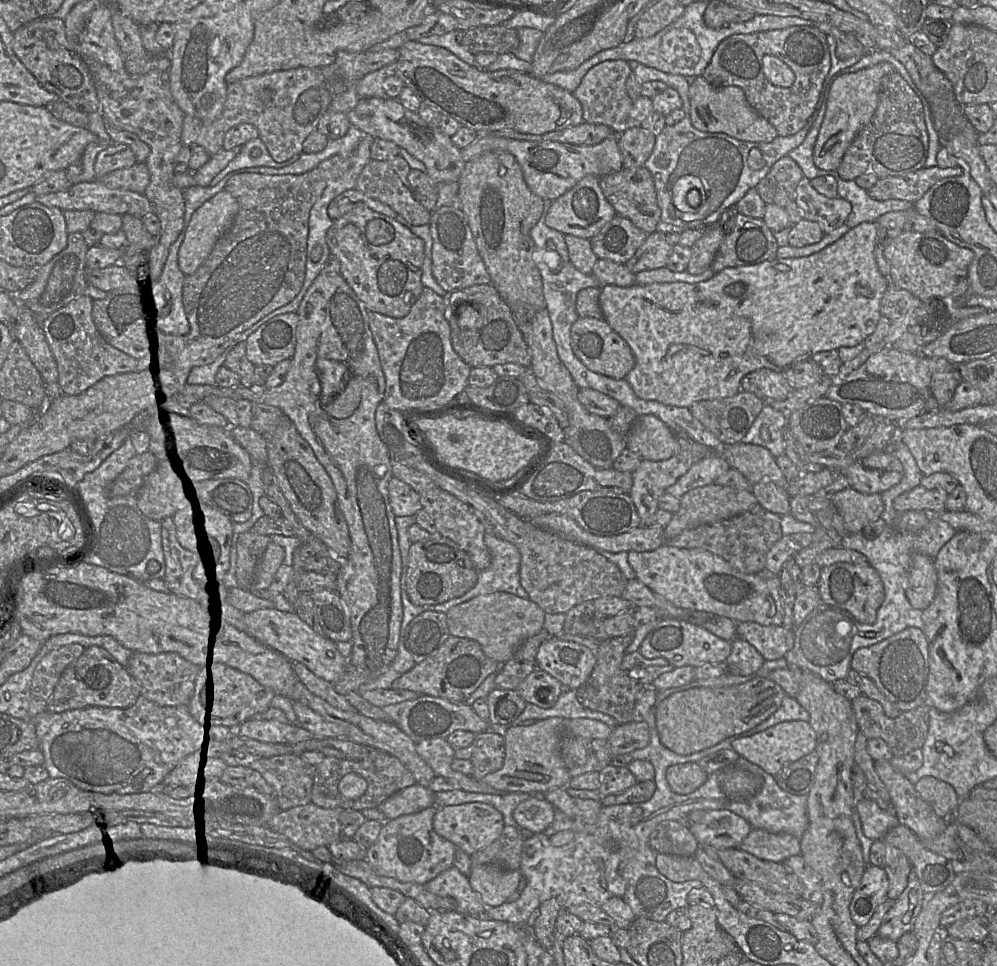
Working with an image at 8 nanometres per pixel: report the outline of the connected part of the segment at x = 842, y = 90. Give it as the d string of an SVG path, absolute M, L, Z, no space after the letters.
M880 62L852 73L837 74L830 85L826 113L814 146L813 162L822 170L837 170L860 130L871 120L877 105L882 77L895 71L889 62Z

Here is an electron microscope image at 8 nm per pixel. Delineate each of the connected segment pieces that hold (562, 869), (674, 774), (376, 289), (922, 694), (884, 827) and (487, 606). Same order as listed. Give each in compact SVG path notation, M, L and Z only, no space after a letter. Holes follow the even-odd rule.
M630 803L630 804L619 804L613 806L603 806L600 810L598 815L597 821L595 824L584 824L580 821L575 821L570 817L566 816L563 812L559 810L555 810L555 817L552 824L543 832L541 833L530 833L529 831L523 831L524 843L522 848L521 854L521 864L520 864L520 871L522 876L526 879L526 887L521 892L520 897L515 902L505 902L500 906L497 907L486 907L486 916L491 920L495 921L503 921L509 922L516 926L524 926L526 928L526 921L528 917L534 910L539 909L540 905L551 898L557 898L561 903L563 910L565 907L572 906L572 905L579 905L579 904L590 904L593 906L601 907L607 900L612 897L619 897L624 900L632 909L635 917L645 917L654 921L666 921L667 915L677 908L686 908L689 903L687 900L689 892L694 888L702 888L703 884L698 880L689 880L682 883L673 882L667 879L664 875L662 875L656 867L655 858L657 852L650 846L650 834L655 829L655 827L661 823L660 818L647 818L647 812L644 811L644 817L639 818L635 817L635 807L638 807L639 803ZM563 830L572 830L574 832L574 838L571 842L562 845L562 846L554 846L551 844L551 837L556 834L557 832Z
M697 762L675 764L667 768L666 779L677 794L685 795L694 792L706 780L708 774Z
M357 206L333 221L326 234L331 252L340 261L340 274L364 303L368 312L377 312L393 318L405 317L419 298L424 286L421 282L424 261L424 241L410 229L367 206Z
M908 627L868 647L857 649L851 659L853 670L870 678L885 698L901 712L926 705L929 672L928 642L922 630Z
M861 798L855 804L862 824L862 830L869 839L880 840L889 830L899 825L894 811L885 811L870 799Z
M507 592L478 595L446 612L449 633L478 642L483 652L500 665L513 658L517 648L544 629L545 612L529 598Z

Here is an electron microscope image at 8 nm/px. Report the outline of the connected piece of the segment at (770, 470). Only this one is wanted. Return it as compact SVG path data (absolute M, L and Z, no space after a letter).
M743 442L725 445L721 456L752 485L761 481L772 481L785 490L789 485L776 463L776 458L763 446Z

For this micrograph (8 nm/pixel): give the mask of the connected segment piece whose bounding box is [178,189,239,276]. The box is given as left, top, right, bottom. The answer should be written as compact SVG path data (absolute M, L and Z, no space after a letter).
M223 189L193 213L178 252L178 265L186 276L194 274L205 262L218 239L230 228L238 210L237 200Z

